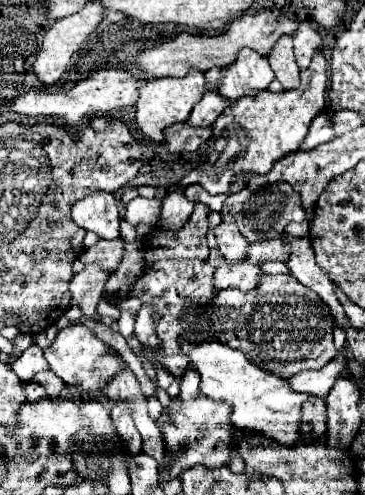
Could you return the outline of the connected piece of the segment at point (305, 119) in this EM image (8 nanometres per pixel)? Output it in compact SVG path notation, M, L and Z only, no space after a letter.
M316 50L316 54L314 54L314 58L312 58L312 64L306 68L306 70L302 70L300 72L300 86L298 88L294 88L294 90L284 90L284 92L270 92L270 90L260 90L260 92L256 92L256 96L242 96L242 98L238 98L236 102L232 102L220 116L218 116L218 120L216 120L216 138L220 138L220 140L226 140L226 148L222 150L222 152L226 152L226 156L230 158L230 160L234 160L232 164L234 164L234 174L232 174L232 180L234 180L234 176L236 174L240 174L240 172L258 172L258 174L264 174L264 172L268 172L270 168L272 168L272 164L276 162L276 160L280 160L282 156L286 156L286 154L290 154L290 152L294 152L294 150L298 150L298 144L302 144L302 140L304 140L304 136L306 136L306 132L308 132L308 126L310 126L310 122L314 120L314 116L318 116L320 112L324 112L324 108L326 108L326 82L328 82L328 78L326 78L326 58L324 58L324 54L322 54L322 50Z

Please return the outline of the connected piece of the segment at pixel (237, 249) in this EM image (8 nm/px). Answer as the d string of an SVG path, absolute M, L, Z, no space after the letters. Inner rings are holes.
M220 222L214 228L214 236L218 240L218 250L220 254L230 262L238 262L246 258L246 238L242 238L242 234L238 232L238 226L234 222Z

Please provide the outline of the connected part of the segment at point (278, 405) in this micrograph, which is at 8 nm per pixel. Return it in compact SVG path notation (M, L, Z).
M178 340L182 352L190 358L192 368L200 374L200 394L208 396L216 402L232 404L230 422L244 430L262 434L266 438L276 440L278 444L294 444L300 436L300 406L308 398L308 394L298 394L288 388L284 378L276 378L268 372L262 372L254 366L242 352L230 348L228 344L206 340L200 344Z

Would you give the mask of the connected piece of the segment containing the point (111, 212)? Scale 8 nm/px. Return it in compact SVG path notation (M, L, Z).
M94 192L72 206L72 220L84 228L96 232L100 238L112 240L120 236L118 202L108 192Z

